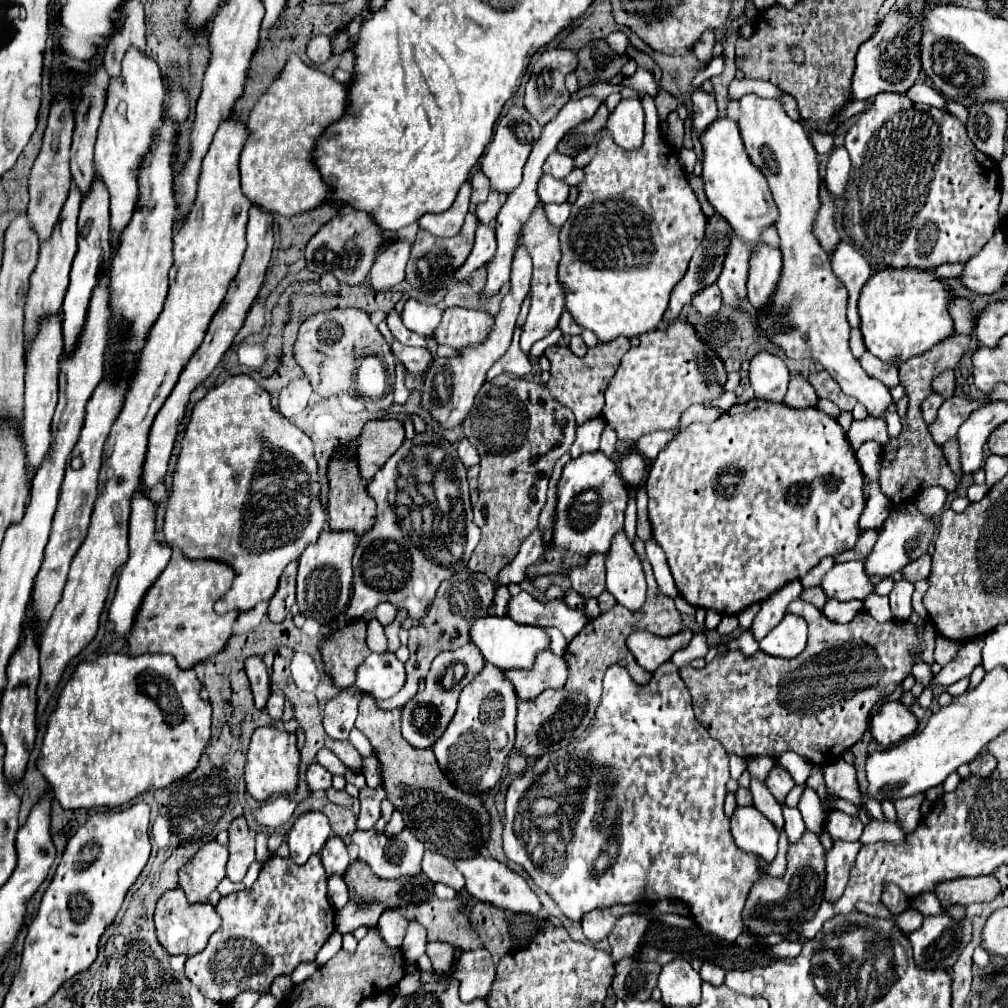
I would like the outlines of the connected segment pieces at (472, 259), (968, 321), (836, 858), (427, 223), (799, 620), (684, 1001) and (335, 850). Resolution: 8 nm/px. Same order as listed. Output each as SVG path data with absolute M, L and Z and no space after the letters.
M478 225L476 229L476 241L474 241L474 249L470 253L470 257L466 259L466 263L456 271L456 281L470 277L476 269L480 269L482 265L486 265L496 253L496 239L494 239L494 229L490 225Z
M956 297L952 303L950 303L950 315L954 319L954 329L956 333L964 333L964 335L970 335L974 329L976 329L976 317L978 313L974 311L972 303L964 297Z
M834 841L834 847L826 853L826 891L824 897L830 903L836 903L848 885L848 877L852 871L852 861L856 861L856 853L862 843L844 843Z
M464 183L458 191L458 197L454 201L454 205L438 215L424 215L420 217L418 225L420 229L436 235L436 237L452 237L460 233L460 227L464 223L464 217L468 213L468 203L470 203L470 183Z
M788 613L782 623L760 641L760 649L772 657L794 659L806 647L806 633L808 627L804 617Z
M684 959L666 963L658 977L658 989L662 991L662 1003L666 1007L696 1007L700 1003L700 985L698 971Z
M330 837L324 845L324 849L320 851L320 857L322 857L322 865L324 865L324 871L328 877L344 875L350 865L348 849L340 837Z

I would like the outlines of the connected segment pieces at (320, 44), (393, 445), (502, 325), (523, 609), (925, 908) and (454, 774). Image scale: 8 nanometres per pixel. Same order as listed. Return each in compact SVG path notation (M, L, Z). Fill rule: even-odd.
M314 37L310 43L308 43L308 57L312 59L312 63L314 65L322 65L322 63L326 63L328 59L330 59L330 55L332 55L332 43L330 43L330 39L328 37Z
M374 419L368 421L358 437L358 469L360 477L370 481L374 473L394 455L404 441L404 427L400 421Z
M520 243L520 247L516 249L516 255L514 255L514 263L512 263L510 293L502 299L500 313L496 315L490 337L478 347L462 349L458 359L456 357L436 359L436 365L432 365L432 369L426 373L420 407L430 413L432 421L438 423L440 431L452 431L452 429L456 429L464 423L464 417L472 409L472 401L476 399L476 393L480 391L482 383L486 381L486 371L508 351L512 331L514 331L514 325L516 325L516 317L520 313L520 305L522 305L524 297L530 291L530 277L532 277L532 261L530 261L530 255L526 253L524 245Z
M526 591L512 597L508 603L508 617L520 625L544 625L562 631L566 641L572 641L576 633L588 623L588 617L568 607L564 599L542 601Z
M922 893L920 897L914 897L912 907L916 911L920 911L924 917L932 917L932 915L944 913L944 909L942 909L942 905L940 905L940 901L938 901L938 897L934 893Z
M484 665L480 675L462 691L458 711L452 717L444 735L432 747L440 769L448 779L466 793L488 793L502 775L506 757L514 745L514 723L516 723L516 705L518 697L512 685L504 681L504 671L494 665ZM502 729L508 735L508 743L502 749L494 745L494 733Z

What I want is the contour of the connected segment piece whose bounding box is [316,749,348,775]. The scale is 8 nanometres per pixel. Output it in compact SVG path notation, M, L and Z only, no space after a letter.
M320 749L316 761L318 761L322 767L326 767L332 775L344 775L344 773L348 771L348 769L344 767L344 763L342 763L330 749Z

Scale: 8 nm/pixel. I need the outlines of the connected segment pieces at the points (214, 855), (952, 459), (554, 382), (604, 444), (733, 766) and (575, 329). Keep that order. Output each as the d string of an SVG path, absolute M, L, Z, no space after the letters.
M216 841L206 843L196 857L192 857L180 869L180 887L184 889L190 903L208 901L210 893L226 877L228 847L218 845Z
M952 439L948 441L944 447L942 447L954 475L958 477L958 485L960 485L960 479L962 479L962 465L960 465L960 447L958 447L958 439Z
M616 337L610 343L598 343L596 347L590 347L584 357L572 355L570 349L564 345L554 345L554 347L546 349L544 355L552 363L552 367L550 367L552 377L546 383L546 387L552 393L552 397L556 397L556 401L560 401L560 405L572 409L578 425L600 415L602 405L604 405L604 389L608 387L608 381L612 381L612 377L616 375L616 369L620 367L620 357L628 349L630 349L628 337Z
M606 427L602 431L602 439L600 439L600 451L606 455L606 457L616 457L616 433Z
M732 755L730 757L730 775L732 775L732 779L738 779L744 771L746 771L746 759Z
M564 311L564 313L562 313L558 327L562 329L562 333L564 333L564 335L580 335L580 333L582 333L582 327L580 327L580 325L576 325L574 317L572 317L568 311Z

